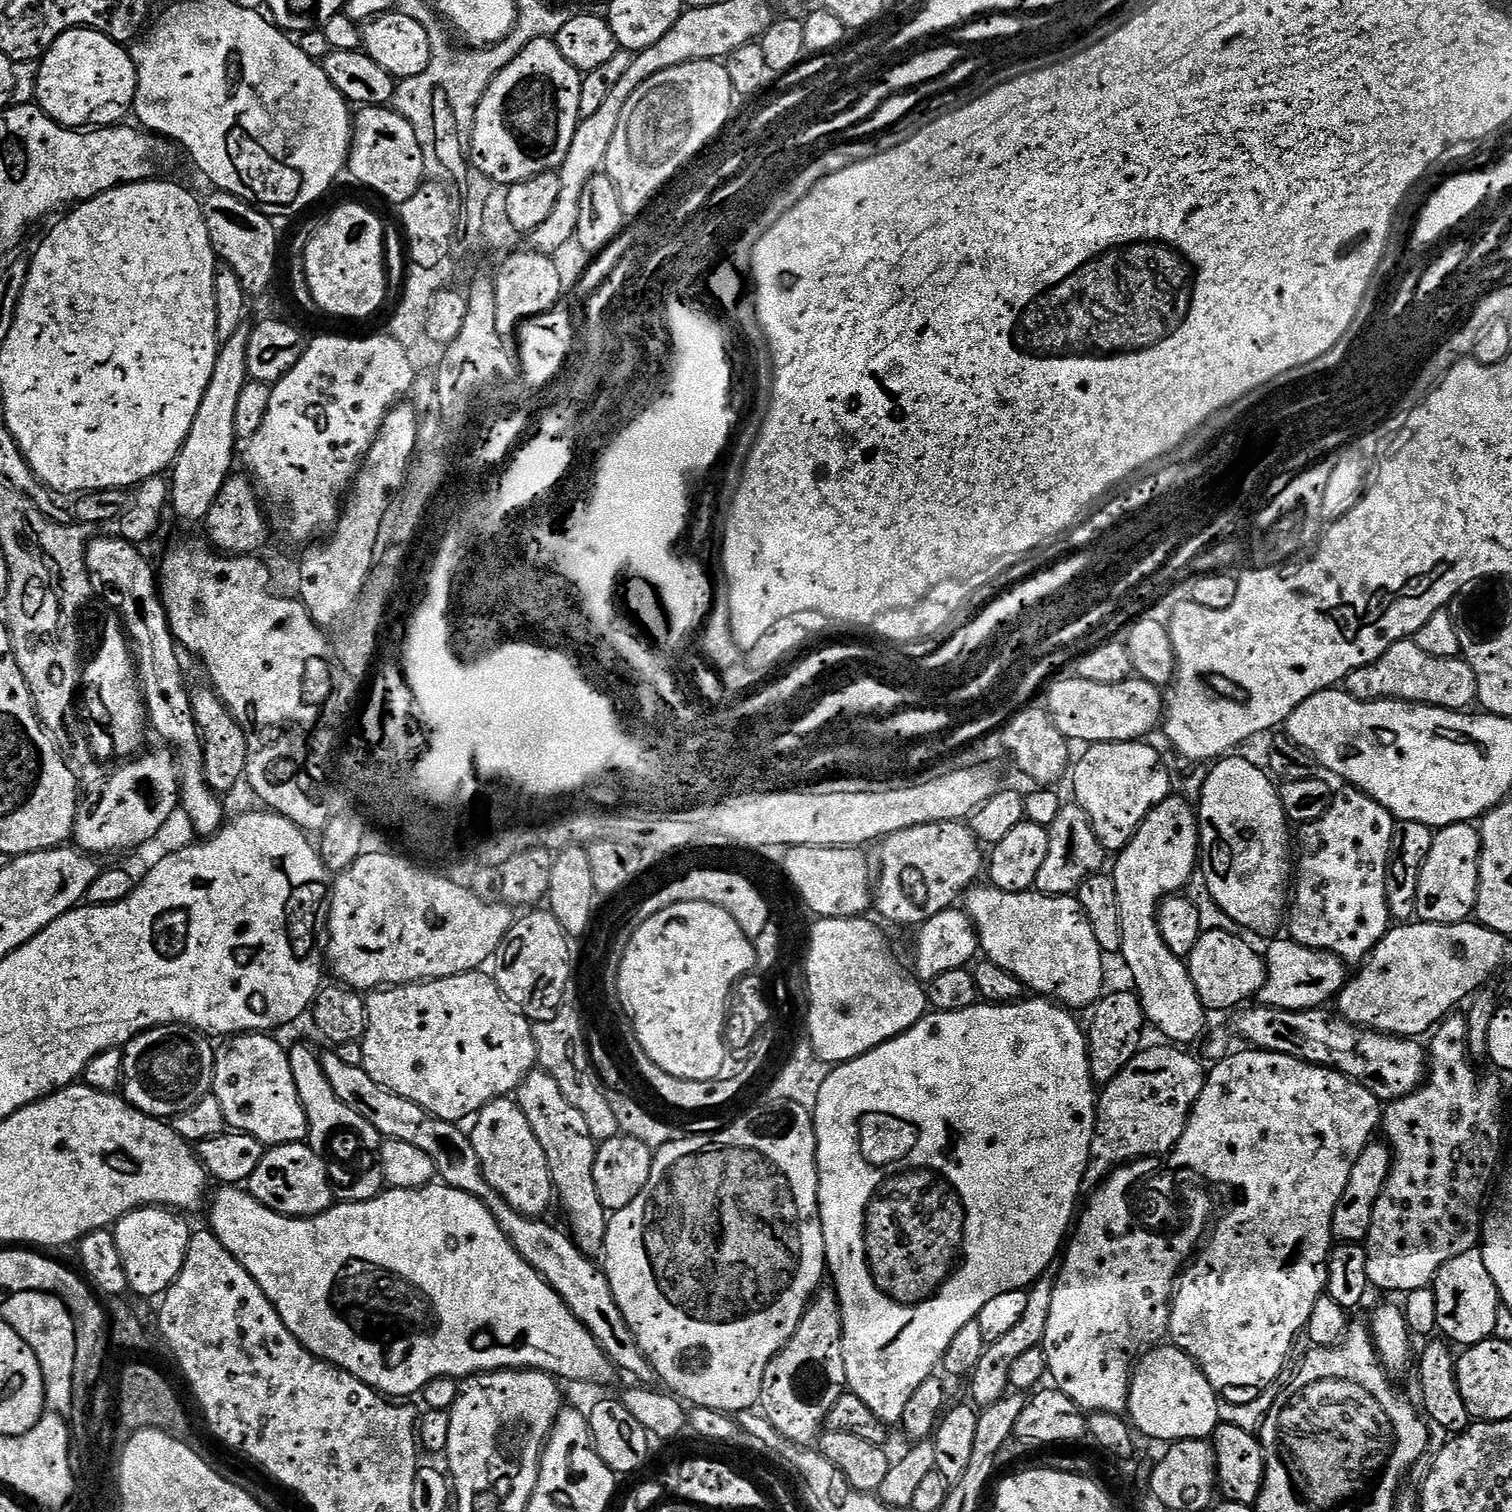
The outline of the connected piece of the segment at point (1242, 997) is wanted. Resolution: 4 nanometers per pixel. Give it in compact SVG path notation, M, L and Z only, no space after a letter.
M1209 928L1201 931L1198 942L1194 946L1194 950L1186 957L1186 963L1190 970L1190 978L1194 978L1194 990L1198 990L1198 998L1204 1003L1205 1009L1216 1012L1224 1012L1227 1008L1231 1010L1239 1009L1241 1006L1247 1005L1248 1000L1255 997L1261 990L1268 973L1268 965L1265 957L1260 956L1243 940L1243 935L1237 934L1232 930L1223 928Z

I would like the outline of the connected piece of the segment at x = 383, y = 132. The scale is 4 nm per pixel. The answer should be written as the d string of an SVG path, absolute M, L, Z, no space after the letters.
M364 106L355 113L352 125L352 149L348 152L347 171L360 184L385 196L393 206L406 203L425 183L422 146L409 117L388 106Z

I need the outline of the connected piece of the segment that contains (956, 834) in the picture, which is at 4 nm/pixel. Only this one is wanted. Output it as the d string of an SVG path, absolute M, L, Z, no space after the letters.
M946 820L942 824L919 824L910 830L898 830L898 834L884 837L879 848L880 881L874 884L874 908L880 911L881 921L889 920L892 924L919 926L934 918L934 914L953 907L966 890L977 883L976 875L982 872L986 864L985 853L984 856L980 853L980 841L967 823L958 820Z

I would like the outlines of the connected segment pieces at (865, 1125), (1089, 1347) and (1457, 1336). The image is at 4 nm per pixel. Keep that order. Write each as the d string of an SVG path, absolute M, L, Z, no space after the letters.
M1025 998L1016 1001L1014 1004L977 1002L977 1004L966 1010L954 1010L953 1012L929 1011L914 1027L906 1030L896 1039L879 1044L878 1047L870 1050L865 1056L854 1058L848 1061L847 1064L835 1065L829 1071L826 1082L818 1094L818 1102L814 1109L814 1123L816 1125L816 1169L820 1175L820 1221L822 1222L822 1234L824 1235L826 1272L830 1277L831 1287L836 1290L836 1301L840 1303L842 1358L844 1359L846 1378L848 1379L847 1391L858 1394L858 1398L862 1398L862 1402L866 1402L866 1406L870 1406L872 1413L889 1426L899 1425L902 1410L906 1410L906 1402L910 1402L910 1394L914 1394L914 1390L918 1390L918 1386L922 1386L922 1382L933 1379L935 1372L932 1371L935 1368L937 1371L941 1367L946 1354L946 1346L950 1346L950 1342L954 1342L954 1334L958 1334L958 1330L962 1330L962 1326L966 1326L971 1320L974 1320L982 1310L982 1306L986 1306L986 1302L990 1302L990 1298L998 1298L998 1294L1027 1289L1045 1270L1053 1267L1054 1261L1061 1255L1062 1245L1073 1227L1074 1217L1078 1212L1076 1199L1079 1198L1080 1192L1082 1193L1084 1175L1092 1159L1092 1139L1094 1138L1096 1106L1098 1103L1098 1088L1097 1085L1093 1084L1092 1075L1090 1074L1088 1038L1082 1024L1079 1024L1072 1016L1075 1015L1069 1009L1047 998Z
M1149 1158L1133 1160L1130 1164L1121 1164L1113 1168L1104 1183L1089 1195L1092 1197L1089 1198L1088 1205L1085 1208L1083 1205L1082 1211L1075 1221L1074 1231L1063 1249L1062 1259L1058 1264L1054 1302L1050 1302L1050 1318L1046 1322L1042 1347L1048 1363L1048 1376L1050 1380L1053 1380L1051 1383L1054 1388L1070 1398L1080 1410L1088 1414L1094 1412L1127 1413L1132 1370L1136 1366L1136 1361L1145 1352L1151 1352L1153 1348L1165 1343L1168 1336L1168 1323L1172 1313L1172 1294L1176 1290L1176 1281L1179 1280L1181 1272L1184 1271L1189 1261L1193 1259L1194 1253L1201 1247L1202 1241L1209 1231L1210 1221L1213 1219L1211 1198L1200 1188L1183 1188L1182 1185L1175 1184L1170 1177L1160 1176L1160 1164L1159 1159Z
M1479 1247L1466 1250L1466 1254L1458 1254L1458 1258L1450 1258L1450 1262L1446 1262L1442 1270L1438 1270L1434 1291L1437 1329L1441 1333L1444 1331L1443 1335L1453 1345L1471 1346L1495 1337L1495 1323L1502 1318L1502 1312L1499 1312L1502 1305L1498 1286L1494 1286L1494 1278L1490 1278L1490 1270L1486 1270L1484 1254Z

